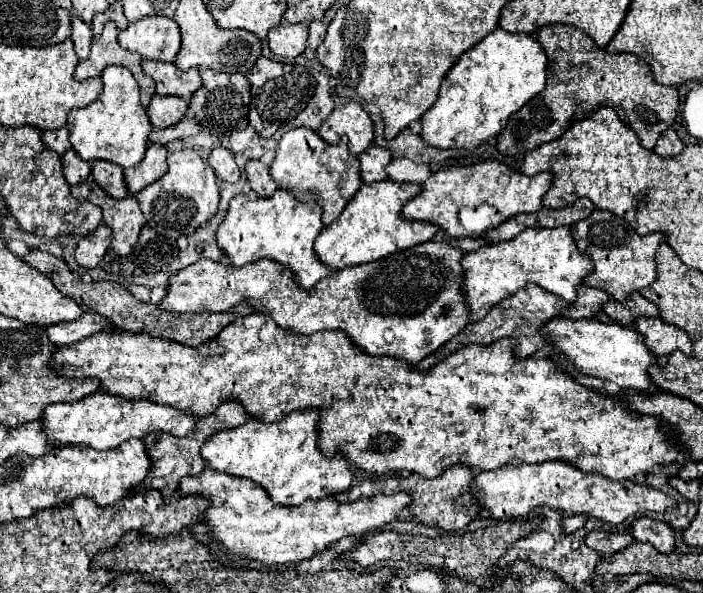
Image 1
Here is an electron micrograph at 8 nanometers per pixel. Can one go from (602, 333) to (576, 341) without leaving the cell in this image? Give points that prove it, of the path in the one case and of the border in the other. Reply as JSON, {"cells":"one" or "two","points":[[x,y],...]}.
{"cells":"one","points":[[590,340]]}

